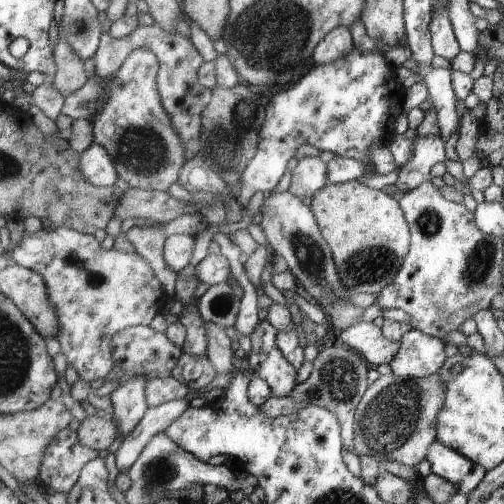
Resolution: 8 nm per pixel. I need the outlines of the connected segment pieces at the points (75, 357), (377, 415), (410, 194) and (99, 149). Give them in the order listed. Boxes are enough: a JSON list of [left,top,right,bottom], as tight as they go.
[[7,227,168,382],[352,373,445,468],[376,180,503,339],[80,142,118,187]]

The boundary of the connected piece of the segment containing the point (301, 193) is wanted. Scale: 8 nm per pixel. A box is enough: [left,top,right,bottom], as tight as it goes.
[288,157,328,200]

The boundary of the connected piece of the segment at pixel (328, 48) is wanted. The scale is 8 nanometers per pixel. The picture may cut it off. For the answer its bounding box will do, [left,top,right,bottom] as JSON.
[314,27,355,64]

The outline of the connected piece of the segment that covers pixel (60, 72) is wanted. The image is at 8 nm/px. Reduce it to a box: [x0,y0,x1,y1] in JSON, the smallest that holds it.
[51,41,89,98]

